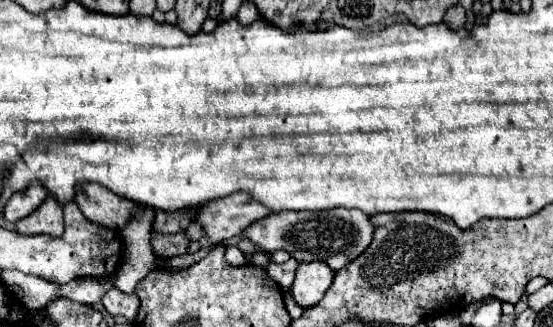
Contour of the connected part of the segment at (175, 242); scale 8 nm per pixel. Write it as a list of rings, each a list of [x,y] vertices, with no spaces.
[[[183,232],[175,234],[175,236],[161,236],[161,234],[151,234],[151,246],[153,252],[165,258],[173,258],[179,254],[185,254],[189,240],[185,240]]]

